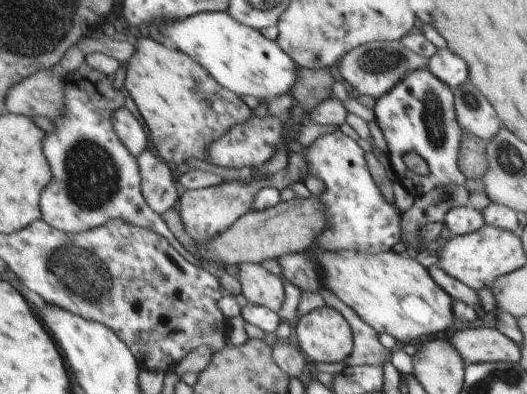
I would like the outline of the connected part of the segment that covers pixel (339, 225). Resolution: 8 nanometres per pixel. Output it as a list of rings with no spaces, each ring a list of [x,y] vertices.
[[[340,129],[332,134],[322,135],[309,145],[306,159],[312,175],[316,175],[325,185],[325,192],[318,196],[325,205],[325,216],[329,225],[319,234],[314,246],[330,251],[356,250],[367,254],[377,254],[390,251],[396,243],[401,241],[402,227],[401,216],[394,207],[386,202],[377,183],[370,175],[365,151],[351,137],[345,136]]]

